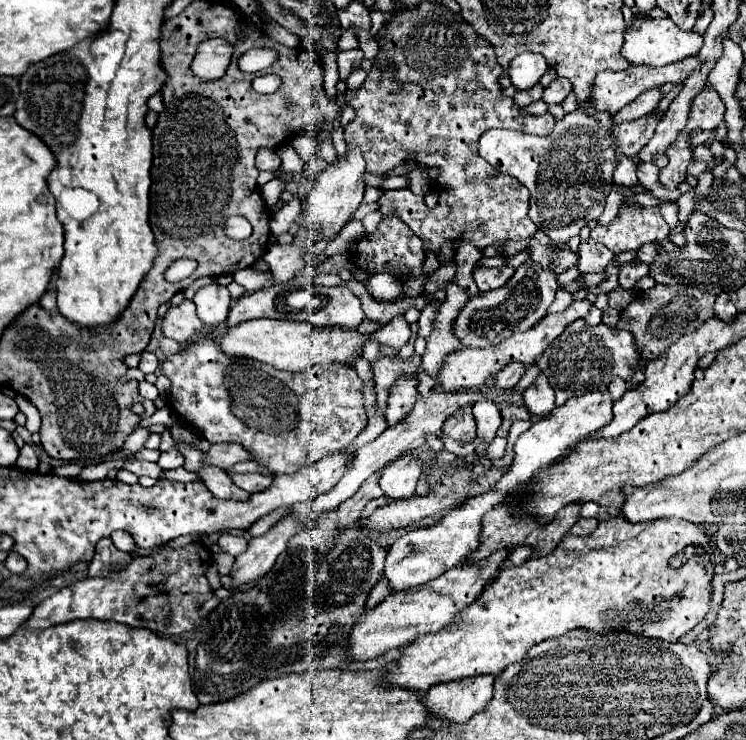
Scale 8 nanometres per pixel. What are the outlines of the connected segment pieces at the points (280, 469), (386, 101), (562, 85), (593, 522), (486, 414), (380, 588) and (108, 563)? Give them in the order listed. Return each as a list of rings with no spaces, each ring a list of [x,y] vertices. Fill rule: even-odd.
[[[200,339],[190,349],[168,357],[162,363],[162,373],[172,381],[170,405],[182,419],[192,423],[210,443],[232,441],[240,443],[256,455],[256,461],[268,467],[274,475],[296,473],[304,465],[320,461],[336,451],[342,451],[366,427],[368,417],[364,409],[364,381],[352,365],[312,367],[300,373],[280,371],[268,363],[248,357],[226,355],[212,339]]]
[[[422,3],[416,9],[404,9],[398,11],[398,15],[394,13],[394,19],[402,19],[402,37],[406,37],[404,52],[395,50],[395,44],[388,55],[382,54],[376,58],[380,60],[379,63],[374,65],[367,79],[358,89],[346,91],[344,99],[348,105],[354,107],[356,117],[344,127],[344,139],[348,145],[356,145],[362,149],[366,171],[372,175],[384,175],[394,167],[398,167],[400,163],[414,163],[420,167],[440,169],[440,175],[436,179],[440,197],[434,209],[428,209],[424,205],[424,199],[416,197],[410,189],[396,189],[396,191],[386,191],[378,199],[380,211],[384,213],[384,217],[396,213],[396,217],[400,217],[420,239],[430,241],[430,249],[434,253],[438,253],[444,239],[468,239],[468,241],[460,241],[456,249],[454,261],[458,263],[458,273],[454,281],[458,281],[458,285],[466,289],[470,297],[474,297],[480,291],[472,281],[472,267],[474,267],[472,263],[478,263],[478,259],[482,259],[482,249],[504,239],[518,241],[536,233],[536,225],[528,217],[528,199],[530,199],[528,189],[514,177],[504,175],[498,169],[492,169],[492,165],[480,159],[478,139],[482,133],[492,127],[520,129],[522,133],[534,133],[546,137],[552,133],[556,121],[550,113],[546,115],[522,113],[514,103],[514,99],[502,93],[502,85],[498,81],[498,77],[502,75],[502,67],[496,61],[492,45],[488,45],[488,41],[484,41],[484,37],[480,37],[462,19],[462,15],[454,15],[444,5]],[[389,64],[394,66],[396,70],[394,74],[389,72]]]
[[[558,77],[556,81],[552,81],[552,83],[544,89],[544,97],[542,97],[542,99],[544,99],[548,105],[562,105],[564,99],[570,95],[570,91],[572,91],[570,81]]]
[[[590,517],[590,519],[578,519],[576,521],[576,525],[570,529],[570,533],[572,535],[588,535],[588,533],[592,533],[594,529],[598,527],[598,519],[594,519],[594,517]]]
[[[480,399],[472,405],[472,413],[474,413],[476,425],[478,425],[478,441],[482,445],[490,445],[496,437],[496,431],[500,427],[500,423],[502,423],[500,409],[496,407],[494,401]]]
[[[380,577],[380,581],[372,587],[370,595],[368,595],[368,601],[366,601],[366,611],[368,609],[374,609],[376,605],[380,605],[380,601],[384,601],[390,593],[394,593],[388,585],[388,579],[386,577]]]
[[[110,539],[96,545],[96,555],[88,565],[88,577],[110,577],[118,569],[126,569],[132,563],[132,555],[118,551]]]

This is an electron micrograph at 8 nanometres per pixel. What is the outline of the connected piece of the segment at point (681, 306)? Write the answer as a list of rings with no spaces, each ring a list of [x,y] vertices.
[[[656,285],[636,297],[622,313],[618,321],[618,329],[626,329],[634,333],[636,345],[640,345],[640,355],[648,361],[660,353],[664,353],[680,335],[692,333],[696,327],[714,317],[714,297],[700,293],[692,287],[680,285]]]

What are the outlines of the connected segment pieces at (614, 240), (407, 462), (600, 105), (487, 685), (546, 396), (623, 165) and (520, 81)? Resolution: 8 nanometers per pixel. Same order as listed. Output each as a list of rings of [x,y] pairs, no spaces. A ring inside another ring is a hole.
[[[624,203],[610,225],[598,225],[590,237],[606,245],[614,255],[638,251],[644,243],[662,241],[670,233],[660,207],[634,207]]]
[[[416,455],[400,457],[400,461],[392,461],[392,465],[384,467],[380,475],[380,487],[384,495],[392,499],[412,497],[420,473],[422,473],[422,461]]]
[[[686,57],[682,61],[676,61],[676,63],[670,63],[670,65],[664,65],[664,67],[650,67],[650,65],[634,65],[634,67],[628,67],[624,71],[602,71],[598,73],[596,81],[594,81],[594,89],[592,89],[592,105],[600,111],[608,111],[610,115],[620,111],[624,105],[632,103],[638,95],[642,95],[644,91],[650,91],[650,89],[658,89],[666,83],[672,83],[672,85],[682,85],[690,73],[694,69],[700,69],[704,65],[704,61],[700,57]]]
[[[474,675],[464,677],[462,681],[436,683],[426,691],[424,705],[428,711],[464,723],[474,713],[480,713],[492,699],[494,677],[492,675]]]
[[[542,373],[524,391],[524,405],[530,415],[540,415],[540,417],[548,415],[554,409],[554,391]]]
[[[618,155],[618,167],[614,169],[614,181],[620,183],[620,185],[636,185],[638,179],[636,179],[636,163],[634,159],[628,159],[626,155]]]
[[[520,53],[510,63],[510,79],[518,89],[530,89],[548,71],[548,63],[540,53]]]

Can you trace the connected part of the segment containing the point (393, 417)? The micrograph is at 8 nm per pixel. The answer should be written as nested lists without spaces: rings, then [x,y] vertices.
[[[396,381],[392,385],[388,397],[388,409],[386,409],[388,427],[398,425],[400,421],[404,421],[404,417],[408,417],[416,397],[418,397],[416,381]]]

